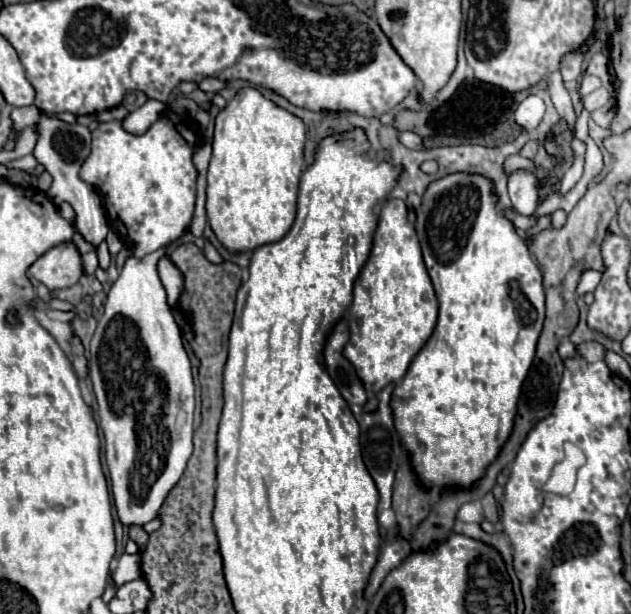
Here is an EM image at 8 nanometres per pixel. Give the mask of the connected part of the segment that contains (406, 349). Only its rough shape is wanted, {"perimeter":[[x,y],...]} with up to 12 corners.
{"perimeter":[[403,199],[379,211],[345,315],[367,391],[403,379],[437,299]]}

